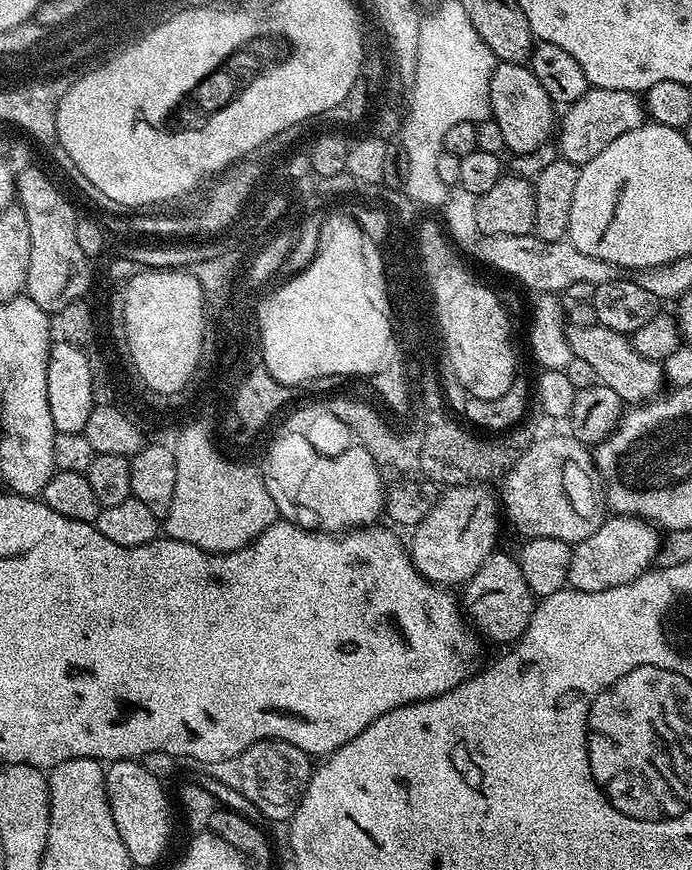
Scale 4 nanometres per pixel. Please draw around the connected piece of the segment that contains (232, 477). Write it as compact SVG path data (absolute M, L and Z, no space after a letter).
M201 427L185 429L179 448L176 496L162 520L167 539L190 542L203 552L233 552L258 539L277 519L274 498L266 490L259 467L250 470L224 463L209 447Z

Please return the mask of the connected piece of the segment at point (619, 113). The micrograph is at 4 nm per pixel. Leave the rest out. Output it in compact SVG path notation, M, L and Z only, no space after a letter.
M589 87L588 92L578 98L578 102L567 105L565 112L568 113L558 120L558 152L571 164L581 166L598 158L598 154L602 154L602 150L606 150L606 146L614 142L614 138L622 138L622 134L630 134L630 130L638 130L646 123L643 99L637 93L626 90Z

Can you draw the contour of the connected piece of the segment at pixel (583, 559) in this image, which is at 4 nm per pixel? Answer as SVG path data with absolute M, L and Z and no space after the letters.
M609 515L604 524L598 526L594 534L590 534L590 538L574 545L567 587L577 588L579 592L597 592L598 590L610 590L614 586L626 586L626 582L639 580L641 574L649 571L657 563L655 560L660 552L659 535L661 536L661 533L647 520L640 520L636 516Z

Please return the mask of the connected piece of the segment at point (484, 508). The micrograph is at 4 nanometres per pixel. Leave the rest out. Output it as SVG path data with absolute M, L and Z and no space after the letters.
M483 483L458 484L445 487L439 493L438 499L429 510L426 518L416 525L412 544L410 540L410 555L414 566L432 584L441 586L453 586L452 584L463 585L471 580L472 576L480 569L482 562L486 562L492 553L497 551L496 535L500 532L502 516L498 511L498 500L493 489Z

